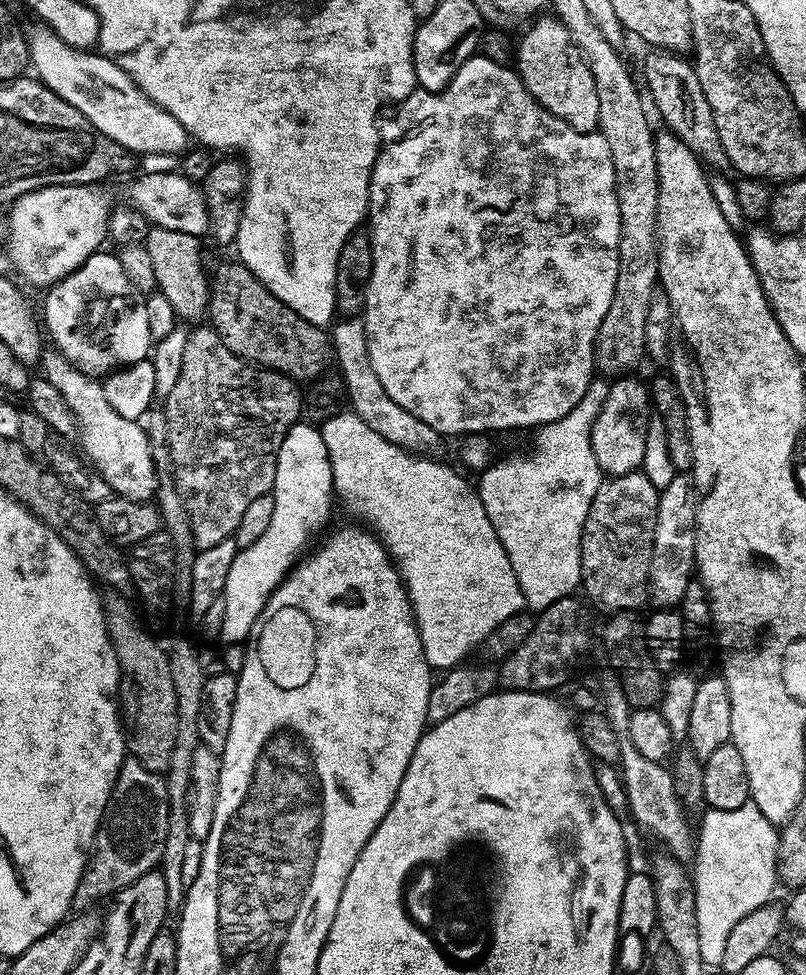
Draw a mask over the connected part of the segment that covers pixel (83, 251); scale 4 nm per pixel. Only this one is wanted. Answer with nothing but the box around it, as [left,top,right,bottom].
[6,184,110,290]

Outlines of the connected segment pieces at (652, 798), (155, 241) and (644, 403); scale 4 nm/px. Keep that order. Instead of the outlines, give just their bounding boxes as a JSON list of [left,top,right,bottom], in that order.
[[620,734,696,862],[146,227,210,321],[592,378,652,477]]

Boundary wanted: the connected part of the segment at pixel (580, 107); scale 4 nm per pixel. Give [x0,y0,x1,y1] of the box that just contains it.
[514,14,599,134]

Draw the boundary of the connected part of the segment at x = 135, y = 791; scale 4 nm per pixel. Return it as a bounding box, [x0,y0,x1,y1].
[74,759,171,914]

